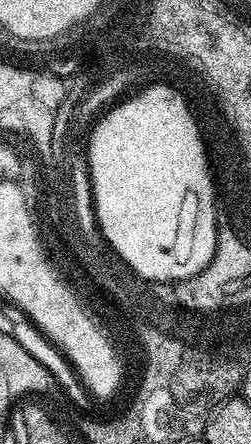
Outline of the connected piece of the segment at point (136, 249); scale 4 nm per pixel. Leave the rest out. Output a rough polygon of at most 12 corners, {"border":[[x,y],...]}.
{"border":[[154,82],[88,132],[127,269],[199,275],[217,242],[204,132]]}

